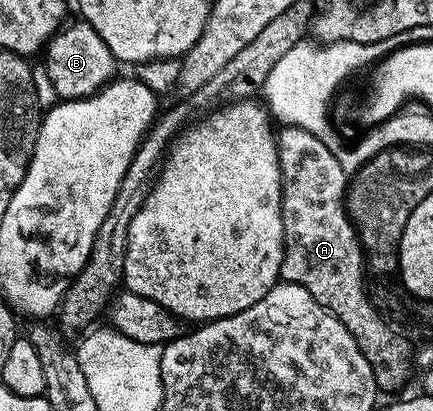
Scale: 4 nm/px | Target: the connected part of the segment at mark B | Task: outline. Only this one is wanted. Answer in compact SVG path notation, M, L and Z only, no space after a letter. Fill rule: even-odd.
M81 18L75 20L75 24L67 23L59 27L44 48L46 76L50 79L59 101L79 100L90 96L94 92L99 92L116 76L114 72L116 61L112 50L108 50L104 38L100 38L100 34L96 34L94 27L87 24L85 20Z

